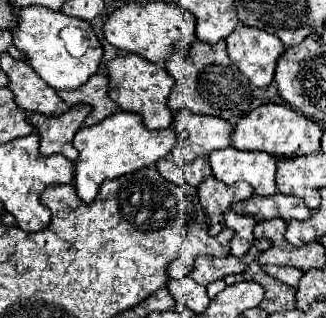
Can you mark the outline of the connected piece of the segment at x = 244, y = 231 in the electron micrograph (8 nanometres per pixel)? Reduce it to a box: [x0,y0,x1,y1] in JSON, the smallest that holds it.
[225,210,255,256]

